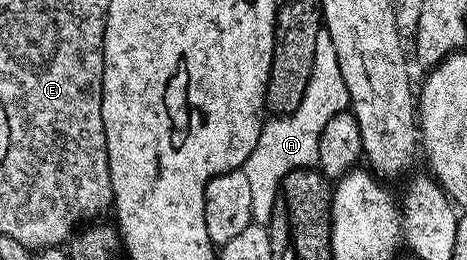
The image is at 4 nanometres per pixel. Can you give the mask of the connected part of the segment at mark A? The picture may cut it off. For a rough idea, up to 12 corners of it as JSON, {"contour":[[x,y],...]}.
{"contour":[[321,29],[299,108],[262,125],[244,172],[256,225],[281,182],[319,160],[327,120],[349,110],[335,44]]}

